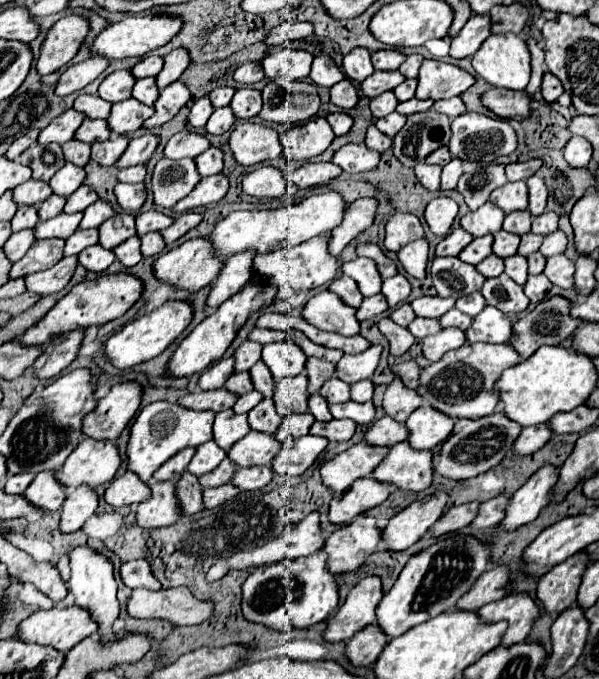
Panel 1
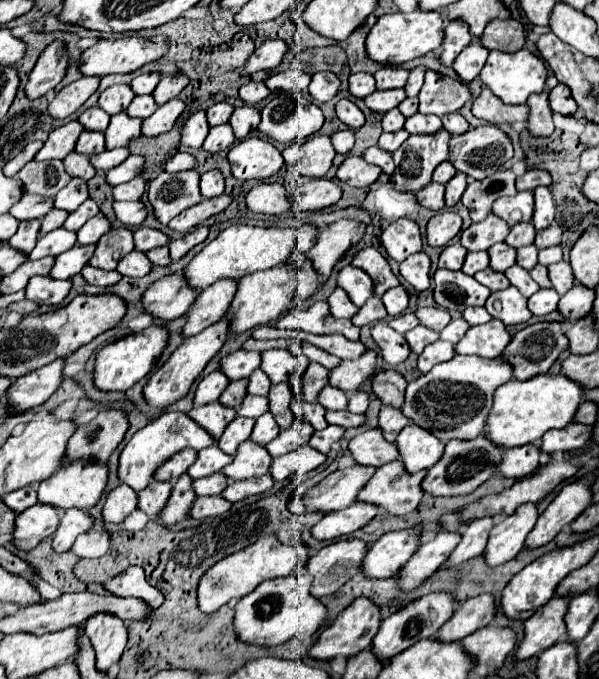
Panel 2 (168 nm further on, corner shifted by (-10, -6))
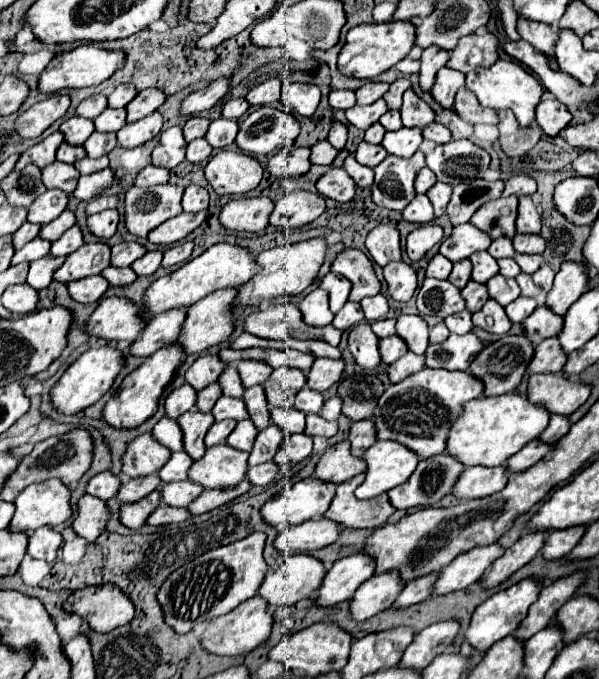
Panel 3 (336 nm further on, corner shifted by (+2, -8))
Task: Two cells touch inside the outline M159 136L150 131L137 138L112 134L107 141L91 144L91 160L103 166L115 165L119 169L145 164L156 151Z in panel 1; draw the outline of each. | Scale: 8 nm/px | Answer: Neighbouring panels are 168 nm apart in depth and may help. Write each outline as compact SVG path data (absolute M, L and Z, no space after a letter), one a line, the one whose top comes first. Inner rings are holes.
M146 131L145 134L141 134L141 136L137 138L131 138L128 148L124 151L122 157L118 159L115 167L122 169L134 165L145 164L148 162L148 159L152 158L152 154L156 151L159 142L159 136L150 131Z
M112 134L107 141L91 144L91 160L103 166L115 165L128 148L129 141L127 135Z

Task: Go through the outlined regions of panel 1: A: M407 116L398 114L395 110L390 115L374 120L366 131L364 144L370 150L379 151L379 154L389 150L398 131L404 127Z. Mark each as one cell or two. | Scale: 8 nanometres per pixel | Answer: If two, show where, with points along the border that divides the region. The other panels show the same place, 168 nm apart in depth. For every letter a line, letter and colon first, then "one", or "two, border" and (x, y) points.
A: two, border (374, 121), (374, 124), (383, 133), (393, 139)

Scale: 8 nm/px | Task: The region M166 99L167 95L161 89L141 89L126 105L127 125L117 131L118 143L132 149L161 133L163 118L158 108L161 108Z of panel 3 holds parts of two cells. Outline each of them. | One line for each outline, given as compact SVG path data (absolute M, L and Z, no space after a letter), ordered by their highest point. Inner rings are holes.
M158 88L141 89L134 99L126 105L127 109L127 123L138 121L142 117L157 111L161 105L166 101L167 95L164 91Z
M158 110L154 111L138 121L127 123L120 131L117 131L118 143L128 149L139 147L161 133L162 127L162 115Z

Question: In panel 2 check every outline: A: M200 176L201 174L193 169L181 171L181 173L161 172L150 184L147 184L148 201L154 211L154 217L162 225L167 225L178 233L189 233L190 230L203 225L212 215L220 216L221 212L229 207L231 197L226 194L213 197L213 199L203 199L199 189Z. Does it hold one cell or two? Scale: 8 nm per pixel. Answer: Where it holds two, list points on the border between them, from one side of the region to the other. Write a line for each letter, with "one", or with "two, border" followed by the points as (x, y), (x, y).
A: two, border (203, 199), (182, 210), (168, 225)

